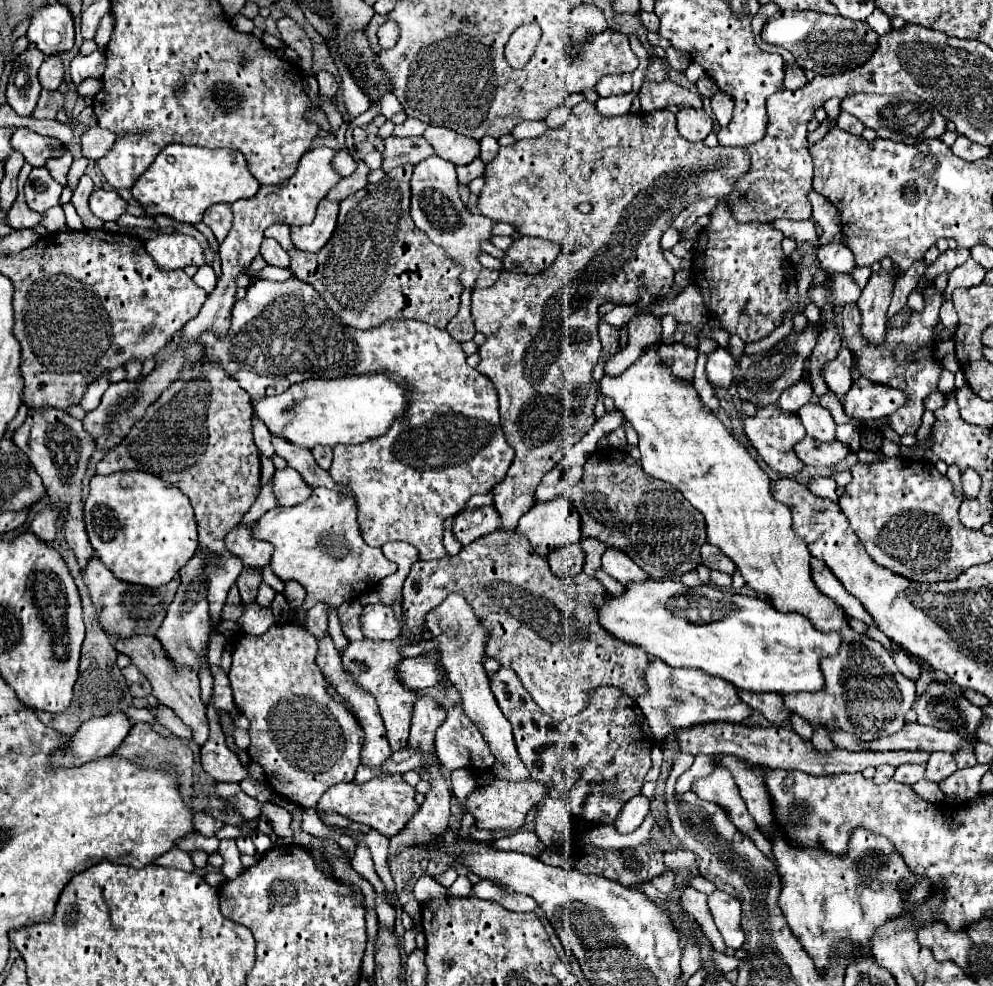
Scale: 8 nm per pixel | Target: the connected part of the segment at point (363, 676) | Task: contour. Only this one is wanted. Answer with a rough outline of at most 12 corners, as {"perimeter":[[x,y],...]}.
{"perimeter":[[354,641],[342,667],[376,699],[392,751],[408,743],[418,699],[394,671],[398,647]]}

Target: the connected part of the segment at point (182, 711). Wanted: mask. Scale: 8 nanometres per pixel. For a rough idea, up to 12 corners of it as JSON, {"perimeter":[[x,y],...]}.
{"perimeter":[[152,635],[120,639],[114,649],[152,683],[202,747],[210,727],[198,675],[172,667]]}

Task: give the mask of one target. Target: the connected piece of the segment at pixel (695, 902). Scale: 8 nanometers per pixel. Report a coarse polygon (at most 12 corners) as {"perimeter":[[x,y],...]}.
{"perimeter":[[682,887],[678,897],[684,913],[702,925],[714,949],[727,947],[712,921],[706,895]]}

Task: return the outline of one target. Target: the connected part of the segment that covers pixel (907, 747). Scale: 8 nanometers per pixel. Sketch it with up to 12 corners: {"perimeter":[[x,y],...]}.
{"perimeter":[[906,723],[864,743],[868,751],[948,751],[974,741],[954,731]]}

